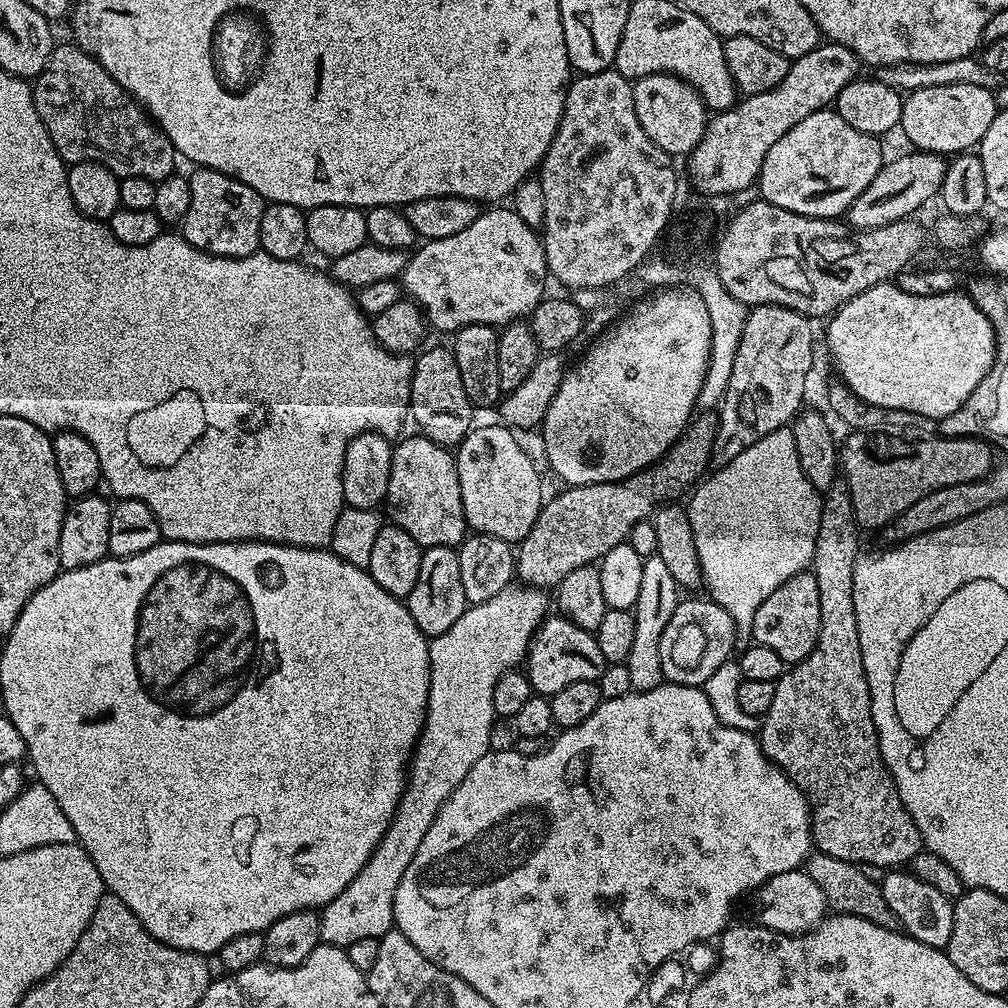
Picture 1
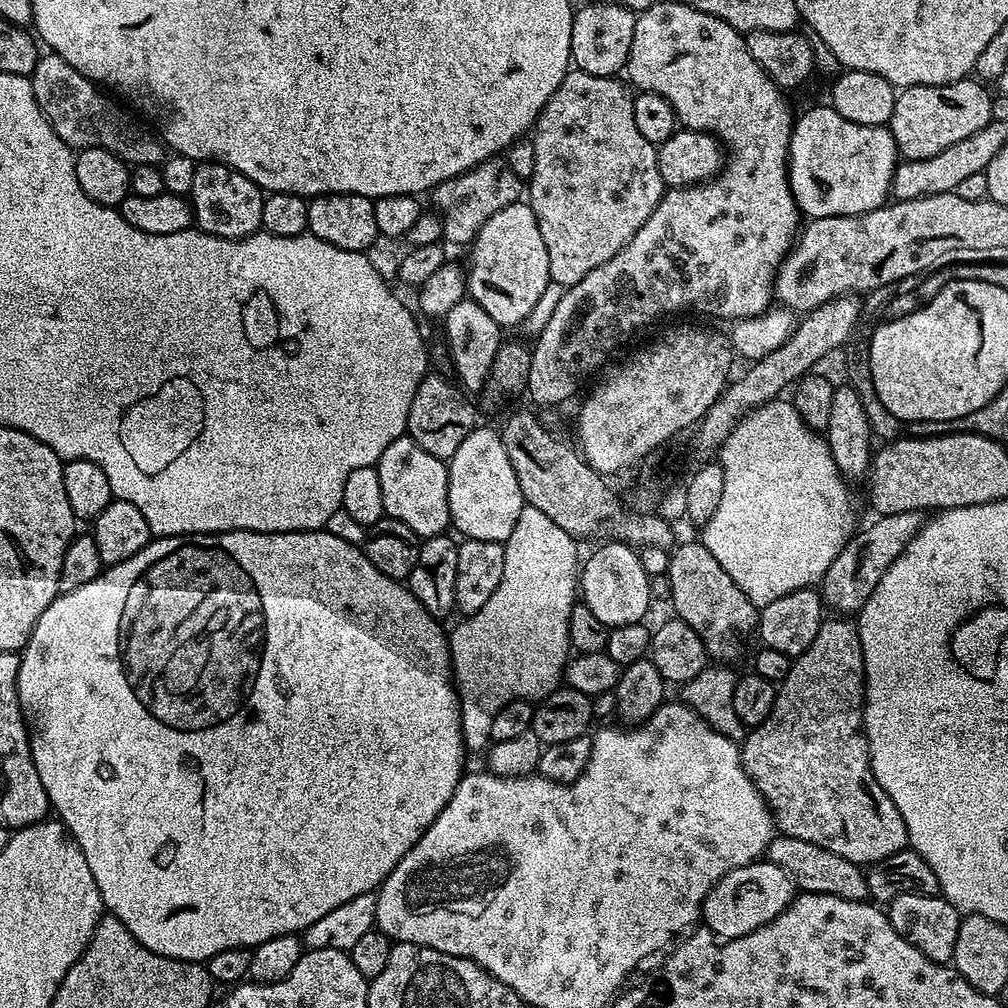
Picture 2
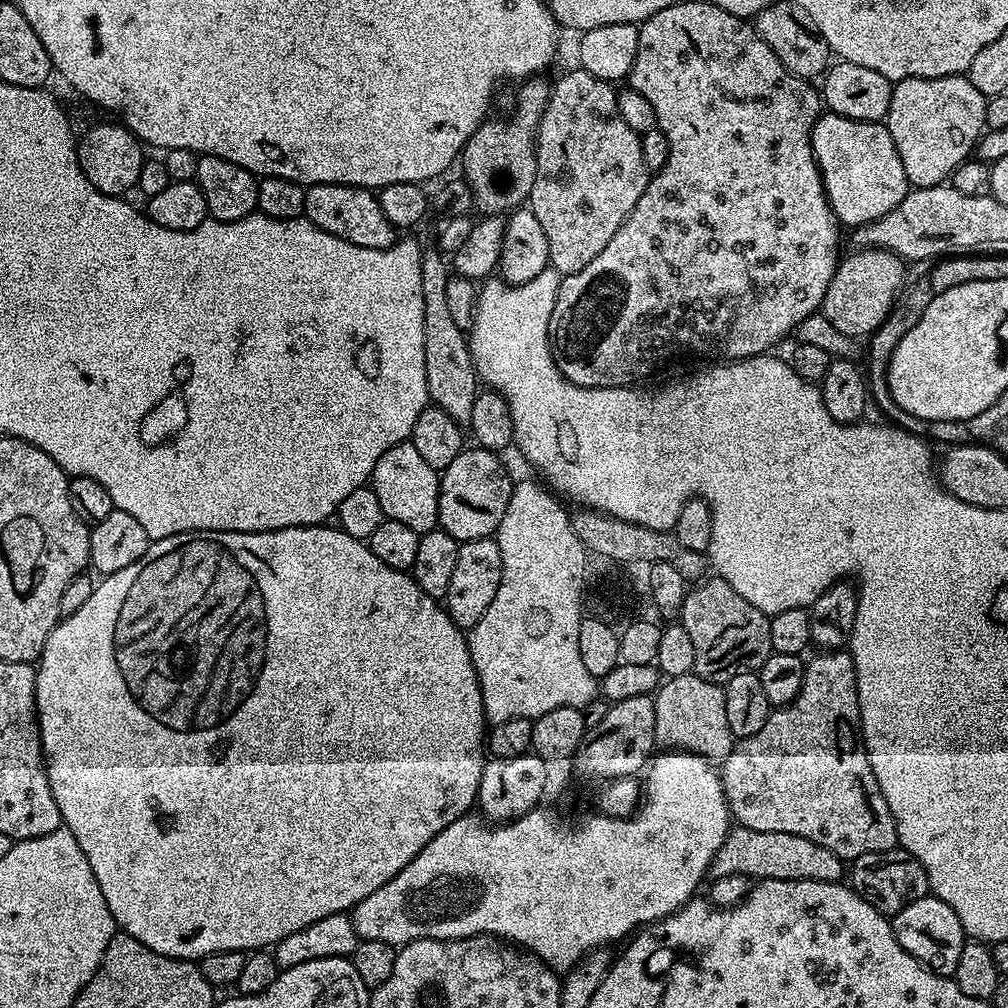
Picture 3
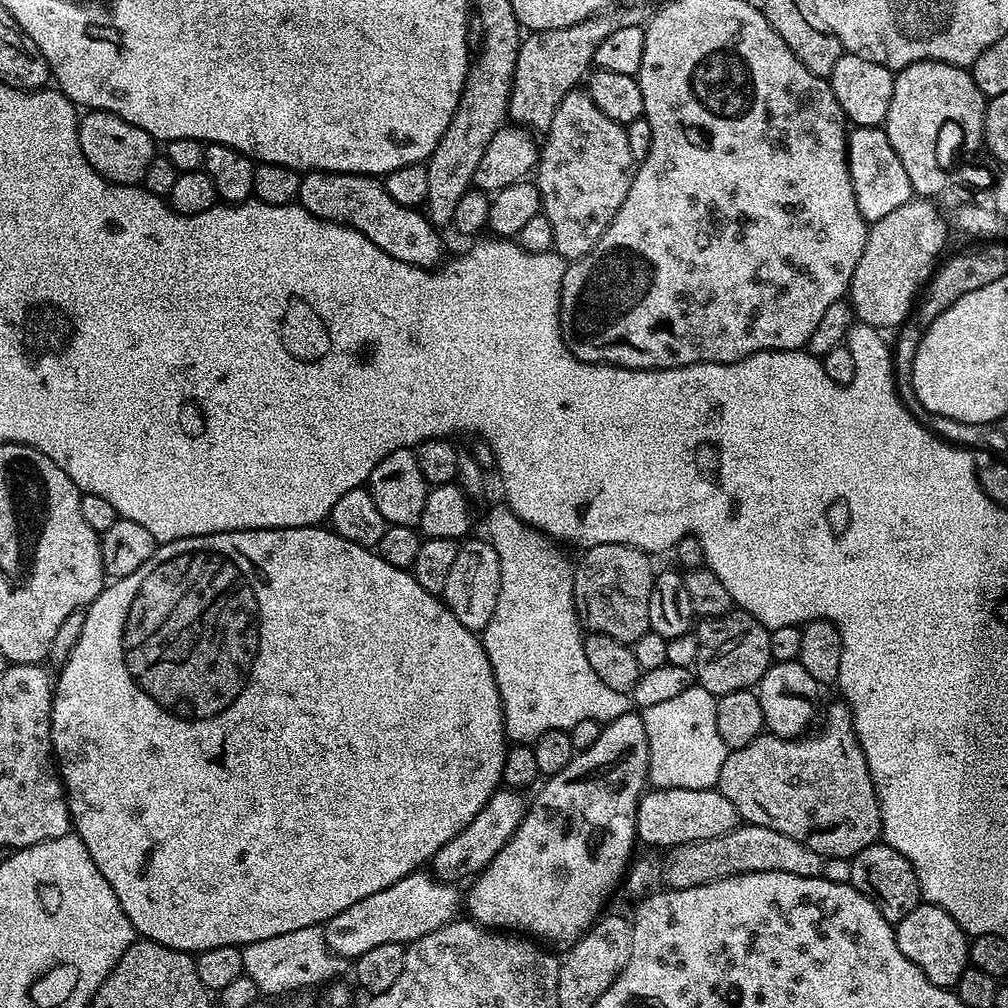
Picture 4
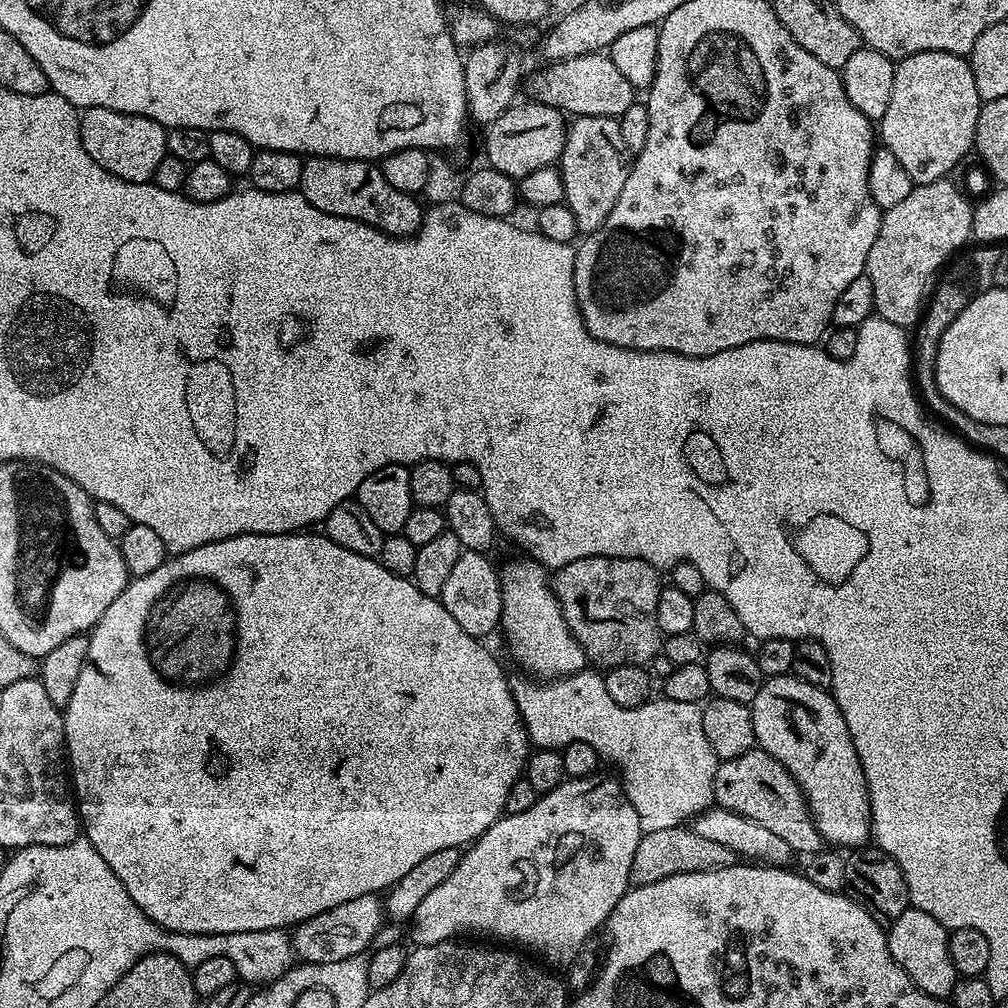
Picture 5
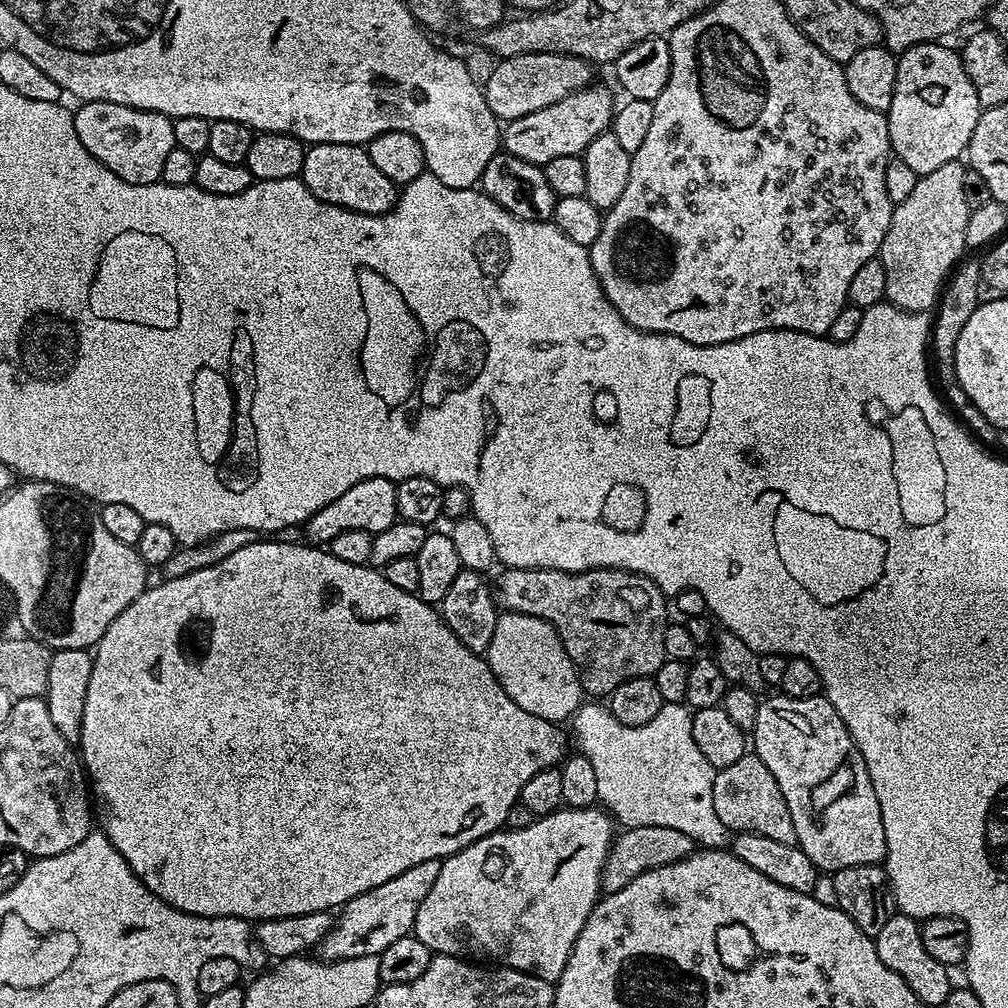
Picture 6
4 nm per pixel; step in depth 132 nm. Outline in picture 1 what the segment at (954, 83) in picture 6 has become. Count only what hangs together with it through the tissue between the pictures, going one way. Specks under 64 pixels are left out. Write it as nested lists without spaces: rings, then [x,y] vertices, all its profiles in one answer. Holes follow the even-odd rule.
[[[973,84],[926,86],[907,93],[903,101],[899,131],[904,131],[913,149],[922,152],[959,154],[975,149],[998,111],[993,89]]]

